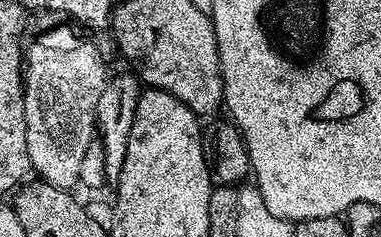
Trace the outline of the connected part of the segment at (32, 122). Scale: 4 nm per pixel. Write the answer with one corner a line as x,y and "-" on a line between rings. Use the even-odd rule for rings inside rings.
62,24
50,34
34,38
23,58
23,85
25,87
25,123
27,124
27,156
36,177
60,190
72,191
80,183
79,167
87,148
95,140
97,105
107,81
105,62
93,42
84,42

